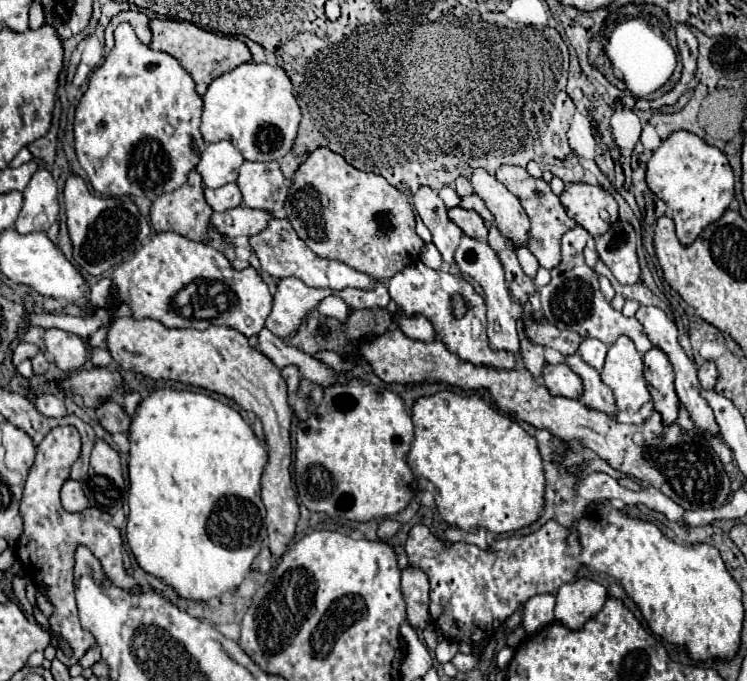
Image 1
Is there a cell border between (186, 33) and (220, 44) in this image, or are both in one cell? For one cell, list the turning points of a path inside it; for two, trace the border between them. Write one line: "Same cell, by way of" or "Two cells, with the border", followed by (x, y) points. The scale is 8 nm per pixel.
Same cell, by way of (203, 37)

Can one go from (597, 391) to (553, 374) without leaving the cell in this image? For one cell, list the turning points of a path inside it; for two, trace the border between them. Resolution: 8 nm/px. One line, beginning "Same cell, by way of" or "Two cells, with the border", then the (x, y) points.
Two cells, with the border (565, 362), (581, 378), (583, 392), (581, 393), (580, 399)

